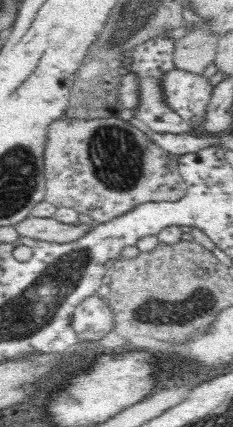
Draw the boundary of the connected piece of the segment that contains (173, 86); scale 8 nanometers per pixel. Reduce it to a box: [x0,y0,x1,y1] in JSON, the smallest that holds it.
[159,69,211,125]

